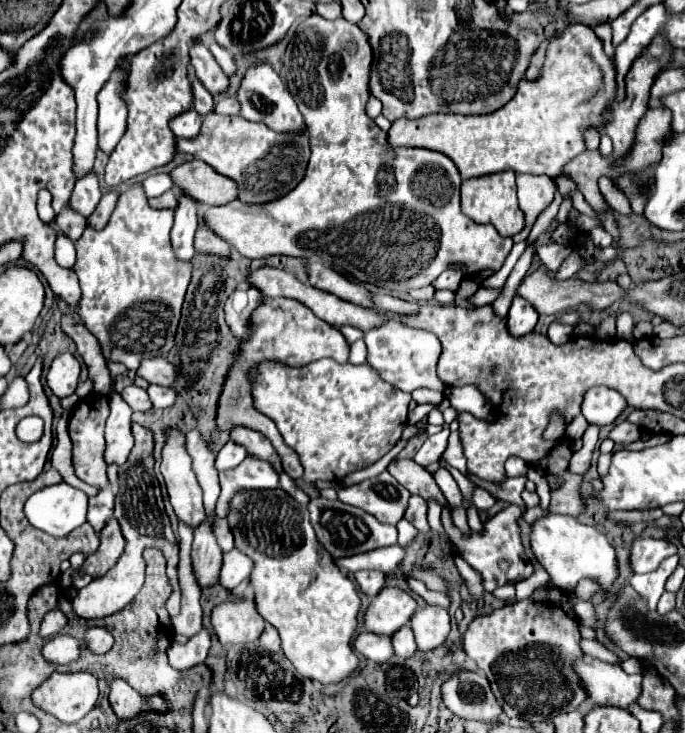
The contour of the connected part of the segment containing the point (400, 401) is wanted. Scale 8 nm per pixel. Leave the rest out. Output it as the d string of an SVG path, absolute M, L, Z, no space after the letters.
M319 359L305 367L289 367L281 361L259 361L249 369L249 379L255 407L275 421L285 443L299 453L305 473L301 479L297 479L297 485L309 497L319 497L313 481L341 481L347 473L363 469L381 459L401 439L407 425L411 395L381 381L369 365L341 365L333 359Z

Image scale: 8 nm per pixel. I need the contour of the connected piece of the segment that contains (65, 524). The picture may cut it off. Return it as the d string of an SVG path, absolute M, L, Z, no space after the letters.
M65 481L33 493L25 503L29 523L53 537L65 537L87 521L89 497Z

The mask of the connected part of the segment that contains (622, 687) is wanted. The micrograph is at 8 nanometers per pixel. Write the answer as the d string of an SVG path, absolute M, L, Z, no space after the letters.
M589 655L573 661L573 671L585 685L587 699L597 707L627 709L641 693L641 675L627 675L621 665L611 665Z

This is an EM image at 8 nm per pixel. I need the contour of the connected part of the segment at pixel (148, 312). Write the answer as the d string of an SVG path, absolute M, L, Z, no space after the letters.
M135 185L121 193L117 207L103 229L87 227L83 237L75 241L77 261L71 267L81 285L81 299L77 303L77 313L83 325L93 333L103 349L105 359L125 363L127 369L137 369L143 359L165 357L173 347L173 337L181 319L181 305L185 299L185 289L191 281L191 261L181 261L171 245L169 231L173 227L173 209L153 209L147 203L141 185Z

